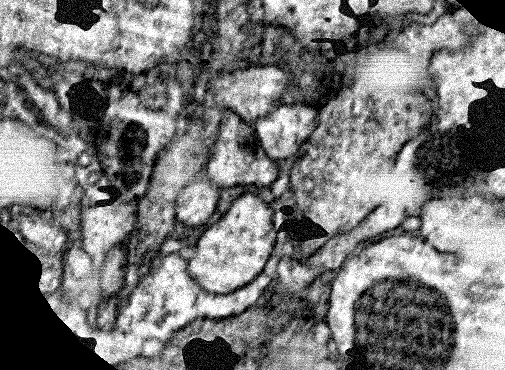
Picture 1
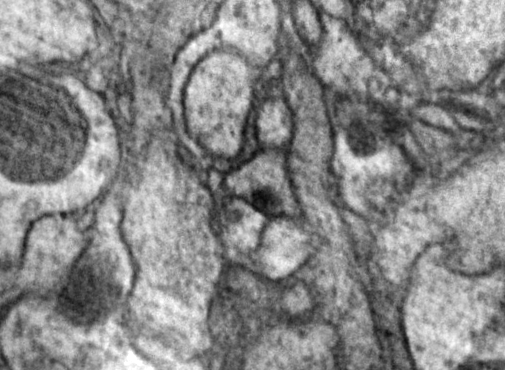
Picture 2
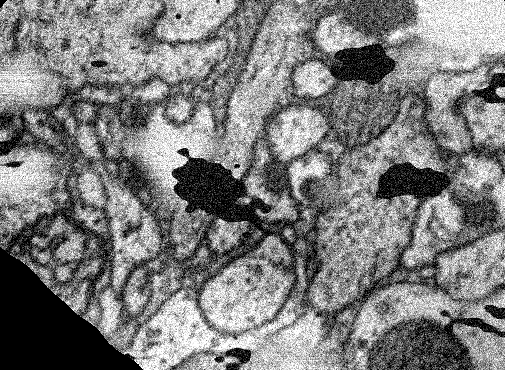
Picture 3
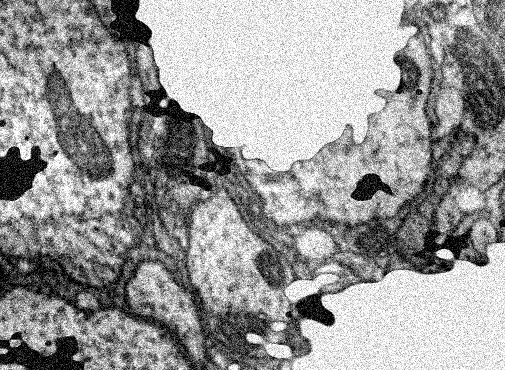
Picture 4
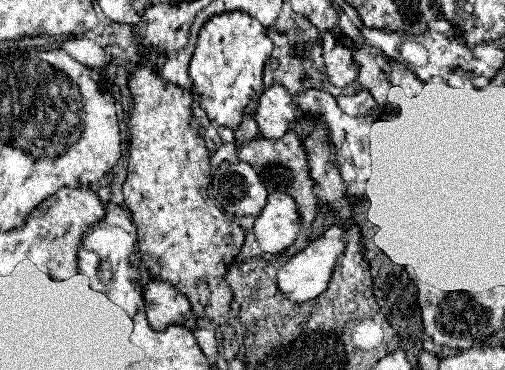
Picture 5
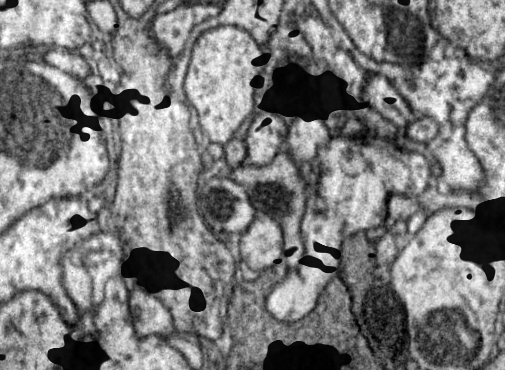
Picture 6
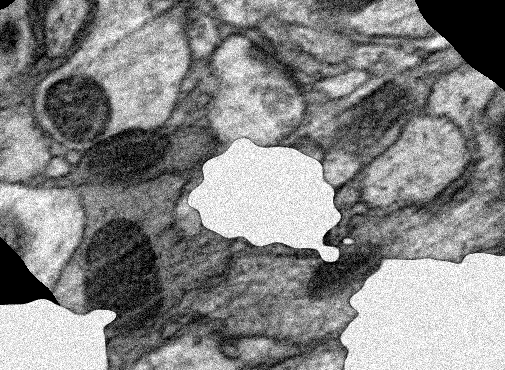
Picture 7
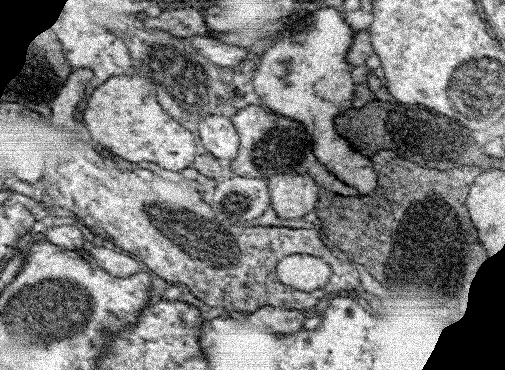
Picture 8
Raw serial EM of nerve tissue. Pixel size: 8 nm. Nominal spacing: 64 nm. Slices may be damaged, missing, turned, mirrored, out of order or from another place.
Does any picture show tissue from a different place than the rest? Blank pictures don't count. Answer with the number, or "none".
4

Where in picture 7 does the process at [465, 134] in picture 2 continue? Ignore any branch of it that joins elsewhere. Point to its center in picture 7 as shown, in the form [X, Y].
[273, 30]

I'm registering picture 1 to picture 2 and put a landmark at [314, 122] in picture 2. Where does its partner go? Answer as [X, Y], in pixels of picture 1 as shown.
[164, 179]

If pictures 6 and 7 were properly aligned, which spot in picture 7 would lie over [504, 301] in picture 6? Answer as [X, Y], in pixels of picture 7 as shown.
[79, 43]

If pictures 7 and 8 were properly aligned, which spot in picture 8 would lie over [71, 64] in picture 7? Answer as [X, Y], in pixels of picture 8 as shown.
[488, 44]

